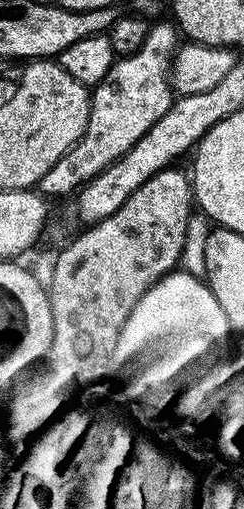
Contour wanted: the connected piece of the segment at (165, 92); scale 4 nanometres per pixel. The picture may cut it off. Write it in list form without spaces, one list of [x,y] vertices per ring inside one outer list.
[[[169,20],[151,24],[148,31],[148,39],[144,39],[144,47],[127,57],[120,57],[115,60],[112,71],[104,75],[104,79],[99,85],[93,86],[90,94],[90,114],[88,115],[88,127],[84,135],[77,141],[61,159],[48,170],[48,175],[44,175],[40,182],[40,189],[47,198],[62,197],[65,193],[73,194],[82,188],[87,181],[90,181],[100,171],[104,171],[116,159],[120,159],[136,142],[164,111],[176,100],[176,94],[172,88],[170,80],[170,66],[174,63],[174,55],[180,48],[180,34]]]

